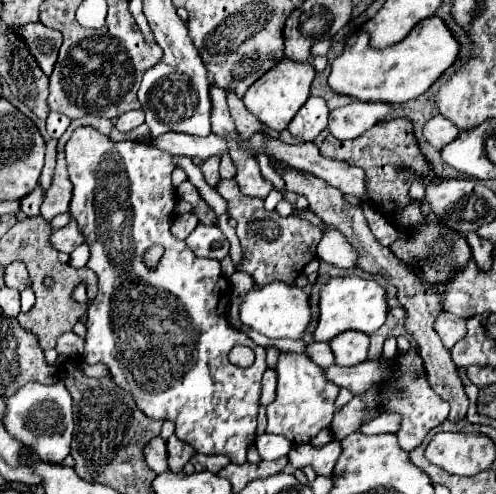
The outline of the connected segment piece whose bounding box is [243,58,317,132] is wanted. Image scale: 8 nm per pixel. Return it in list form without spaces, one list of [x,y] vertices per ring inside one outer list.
[[[283,58],[269,72],[265,72],[265,76],[261,76],[261,80],[257,80],[257,84],[253,84],[253,88],[249,88],[249,92],[245,92],[243,102],[261,122],[265,122],[269,128],[281,132],[293,120],[297,110],[307,102],[309,88],[311,88],[315,74],[317,72],[311,62],[295,62],[295,60]]]

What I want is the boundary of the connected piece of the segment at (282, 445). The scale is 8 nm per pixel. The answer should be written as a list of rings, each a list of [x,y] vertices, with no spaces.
[[[265,432],[265,434],[257,436],[255,448],[263,460],[277,460],[277,456],[279,458],[287,456],[287,452],[291,450],[291,442],[285,440],[285,436]]]

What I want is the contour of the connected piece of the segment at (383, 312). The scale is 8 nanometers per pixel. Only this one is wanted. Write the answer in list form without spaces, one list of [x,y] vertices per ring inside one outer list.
[[[347,276],[347,278],[331,278],[321,290],[319,302],[319,324],[315,330],[315,340],[331,340],[333,336],[345,330],[359,330],[365,334],[373,334],[387,320],[387,292],[373,278]]]

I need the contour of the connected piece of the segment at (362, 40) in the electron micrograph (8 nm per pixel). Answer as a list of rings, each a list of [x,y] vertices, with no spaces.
[[[431,16],[419,22],[411,34],[383,50],[369,46],[369,36],[363,30],[357,30],[345,44],[343,54],[331,64],[329,86],[339,94],[349,94],[357,100],[371,102],[389,102],[405,104],[421,94],[425,94],[441,74],[451,68],[459,56],[461,44],[449,30],[443,18]]]

